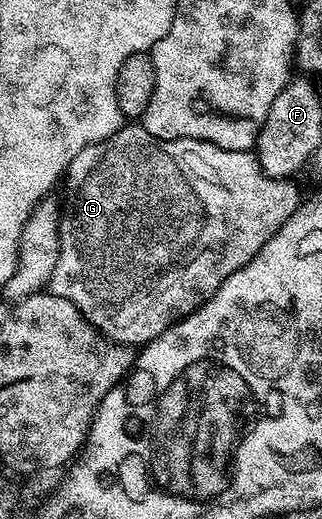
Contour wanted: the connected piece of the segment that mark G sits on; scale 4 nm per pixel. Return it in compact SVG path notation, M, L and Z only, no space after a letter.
M126 124L123 125L121 130L116 131L111 138L105 138L103 142L97 142L95 146L84 148L84 152L80 152L80 156L76 156L74 163L74 170L68 168L64 175L70 187L65 189L64 192L70 196L70 214L60 214L66 222L62 219L58 220L58 240L59 248L58 253L62 255L62 262L56 260L56 268L52 268L52 276L48 283L49 293L60 296L64 300L68 300L72 304L76 304L76 308L86 318L87 322L94 327L95 330L101 332L111 342L129 346L131 348L141 348L147 342L152 341L156 336L160 336L168 327L174 325L176 322L182 321L188 314L194 313L202 305L205 304L210 297L220 288L220 284L224 284L224 280L228 280L228 276L232 276L232 272L236 272L240 268L244 268L244 264L248 264L248 260L252 260L256 256L256 252L260 252L260 248L264 248L264 244L268 244L268 240L272 240L272 236L277 230L286 223L289 218L297 212L300 205L300 197L298 198L298 190L293 186L293 181L290 178L267 178L263 173L261 167L258 165L258 159L253 153L245 150L225 150L211 142L201 142L195 138L146 138L146 130L140 124Z

